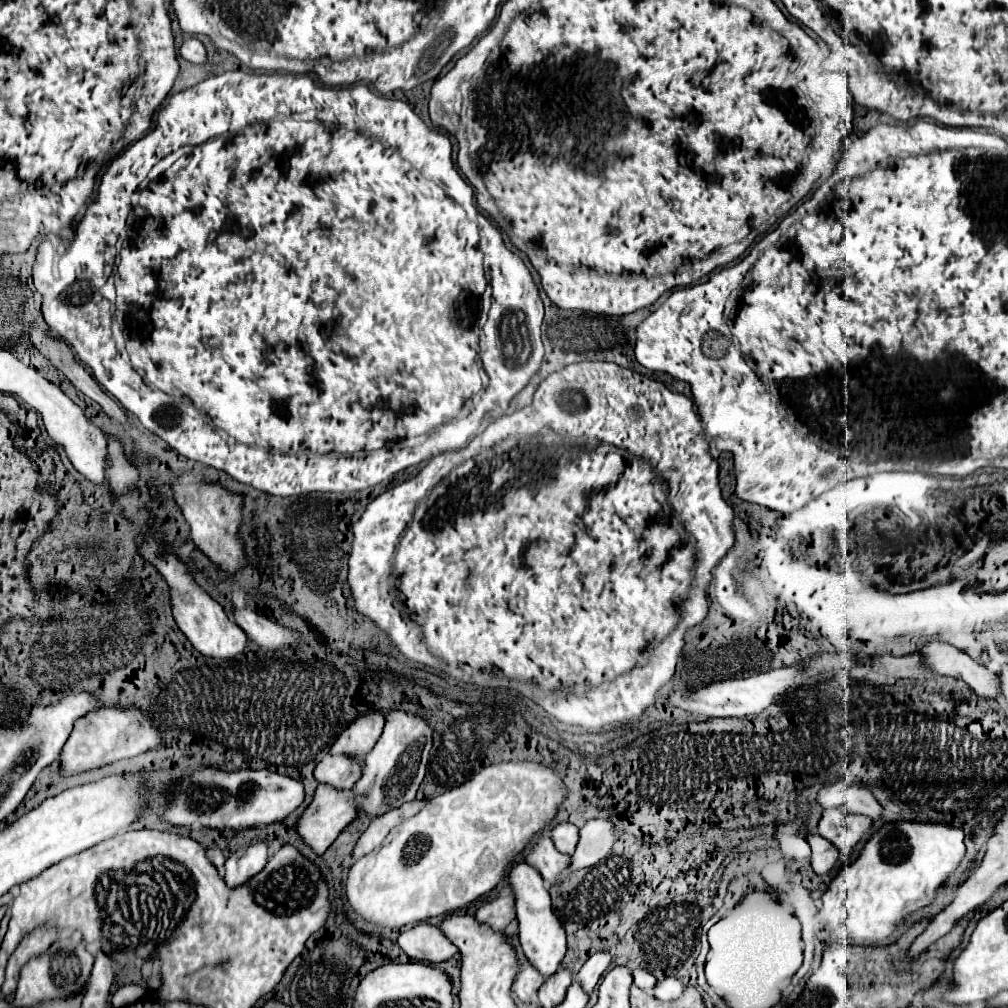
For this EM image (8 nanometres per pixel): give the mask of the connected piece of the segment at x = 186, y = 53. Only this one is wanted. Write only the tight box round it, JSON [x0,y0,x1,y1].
[179,36,207,64]

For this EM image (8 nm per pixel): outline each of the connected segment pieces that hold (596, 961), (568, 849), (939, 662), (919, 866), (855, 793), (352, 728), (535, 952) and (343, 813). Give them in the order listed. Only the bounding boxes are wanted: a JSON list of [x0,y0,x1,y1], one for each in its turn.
[[577,952,611,994],[551,822,579,854],[921,640,1001,700],[821,820,965,946],[843,786,883,820],[331,712,385,762],[509,862,565,978],[297,784,357,856]]

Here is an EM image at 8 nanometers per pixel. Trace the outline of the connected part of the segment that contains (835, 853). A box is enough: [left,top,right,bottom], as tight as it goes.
[807,834,839,876]

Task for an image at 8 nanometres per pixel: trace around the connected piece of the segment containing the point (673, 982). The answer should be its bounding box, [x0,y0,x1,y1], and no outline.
[655,978,683,1002]

